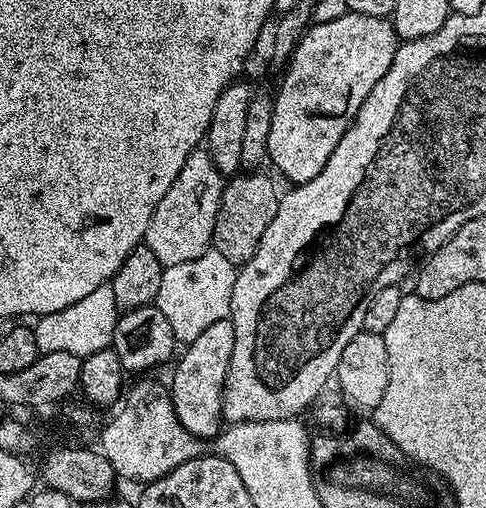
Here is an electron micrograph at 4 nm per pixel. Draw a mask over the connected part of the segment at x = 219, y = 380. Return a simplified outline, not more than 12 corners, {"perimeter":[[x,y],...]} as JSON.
{"perimeter":[[234,323],[185,345],[168,387],[176,418],[200,440],[223,427]]}

